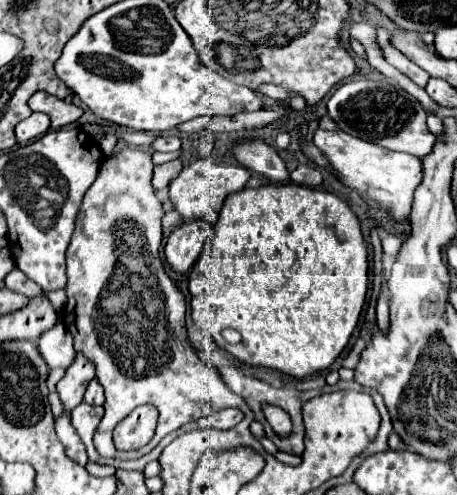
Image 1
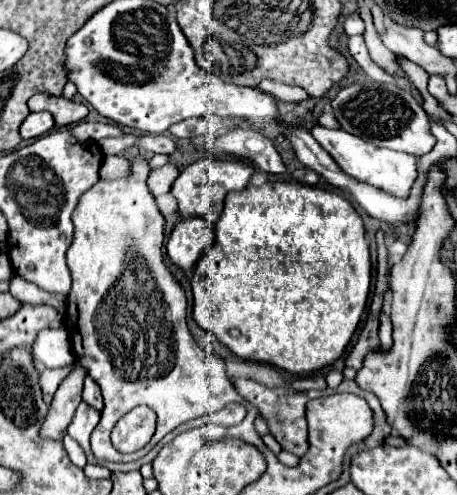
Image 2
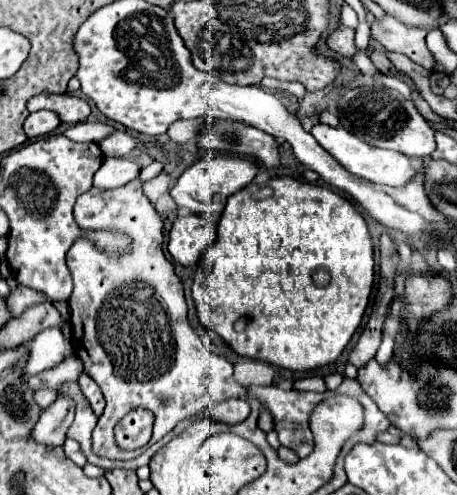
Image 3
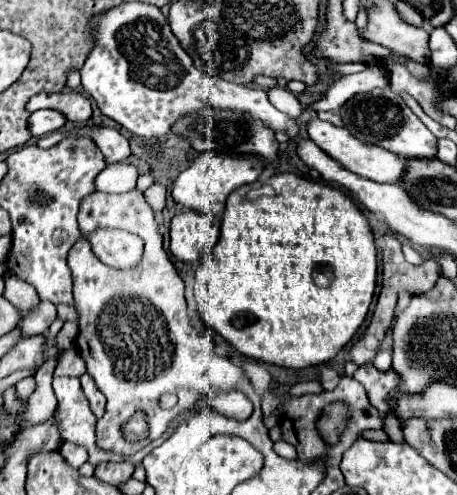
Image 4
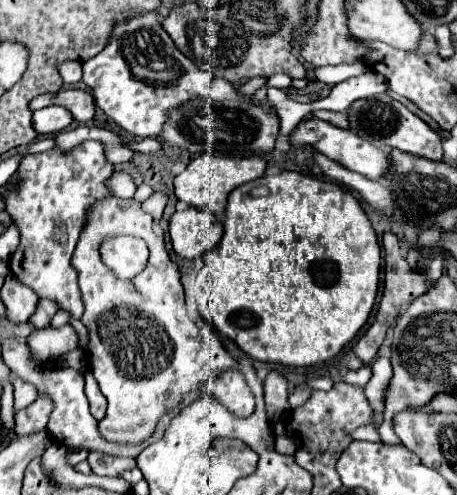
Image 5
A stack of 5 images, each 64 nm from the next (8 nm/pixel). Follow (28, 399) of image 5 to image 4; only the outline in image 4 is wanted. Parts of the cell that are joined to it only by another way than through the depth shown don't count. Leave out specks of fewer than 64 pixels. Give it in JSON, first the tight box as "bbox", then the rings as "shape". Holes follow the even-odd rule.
{"bbox":[14,376,36,402],"shape":[[[32,376],[30,378],[24,378],[14,388],[16,388],[16,396],[20,396],[20,400],[26,402],[26,398],[36,390],[36,380]]]}

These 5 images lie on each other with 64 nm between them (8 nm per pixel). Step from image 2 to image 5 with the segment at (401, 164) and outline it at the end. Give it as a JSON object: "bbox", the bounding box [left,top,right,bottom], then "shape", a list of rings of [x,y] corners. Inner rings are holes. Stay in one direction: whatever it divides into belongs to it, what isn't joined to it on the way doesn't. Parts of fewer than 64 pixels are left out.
{"bbox":[290,118,390,180],"shape":[[[306,118],[306,120],[302,120],[290,132],[290,144],[294,148],[310,148],[310,150],[316,150],[316,152],[328,156],[330,160],[336,160],[338,164],[346,166],[348,170],[354,170],[354,172],[364,174],[370,180],[382,178],[382,174],[390,168],[390,158],[388,158],[388,154],[384,150],[380,150],[378,146],[374,146],[368,140],[362,140],[360,136],[352,134],[350,130],[336,128],[336,126],[332,126],[332,124],[324,122],[324,120],[318,120],[318,118]]]}

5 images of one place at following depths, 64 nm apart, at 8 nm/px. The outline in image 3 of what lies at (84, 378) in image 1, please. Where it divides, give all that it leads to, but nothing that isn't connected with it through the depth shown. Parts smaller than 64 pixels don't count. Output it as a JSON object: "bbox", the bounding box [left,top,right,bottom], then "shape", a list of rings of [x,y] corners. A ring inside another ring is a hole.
{"bbox":[32,398,74,446],"shape":[[[58,398],[32,428],[32,438],[38,444],[62,446],[66,440],[66,430],[74,420],[74,402],[68,398]]]}

